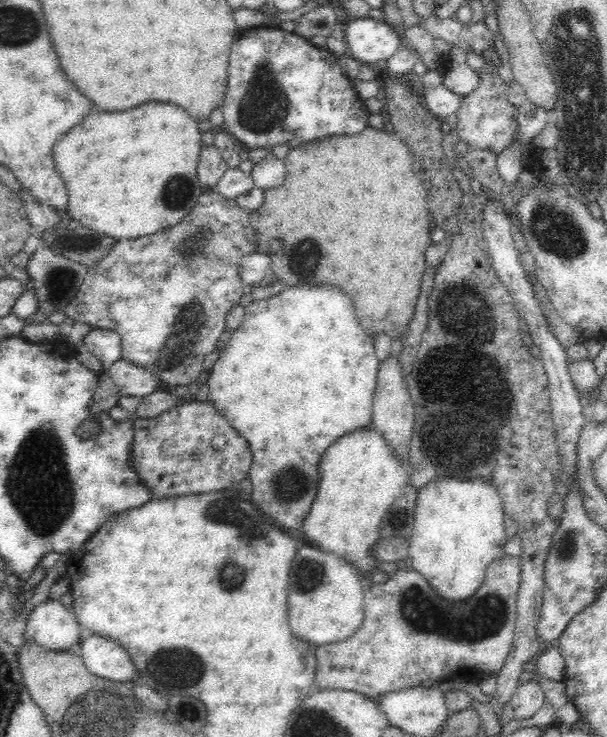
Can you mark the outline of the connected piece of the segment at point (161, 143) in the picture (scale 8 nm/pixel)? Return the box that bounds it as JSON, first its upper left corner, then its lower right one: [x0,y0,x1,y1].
[52,102,206,239]

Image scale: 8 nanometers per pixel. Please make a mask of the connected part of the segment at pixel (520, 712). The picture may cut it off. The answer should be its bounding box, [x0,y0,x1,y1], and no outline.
[509,677,545,719]

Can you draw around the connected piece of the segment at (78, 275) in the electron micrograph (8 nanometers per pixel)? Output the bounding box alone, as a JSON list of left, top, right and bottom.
[26,246,87,320]

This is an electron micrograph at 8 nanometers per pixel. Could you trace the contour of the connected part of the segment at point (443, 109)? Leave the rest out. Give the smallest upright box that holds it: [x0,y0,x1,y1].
[422,69,460,121]

